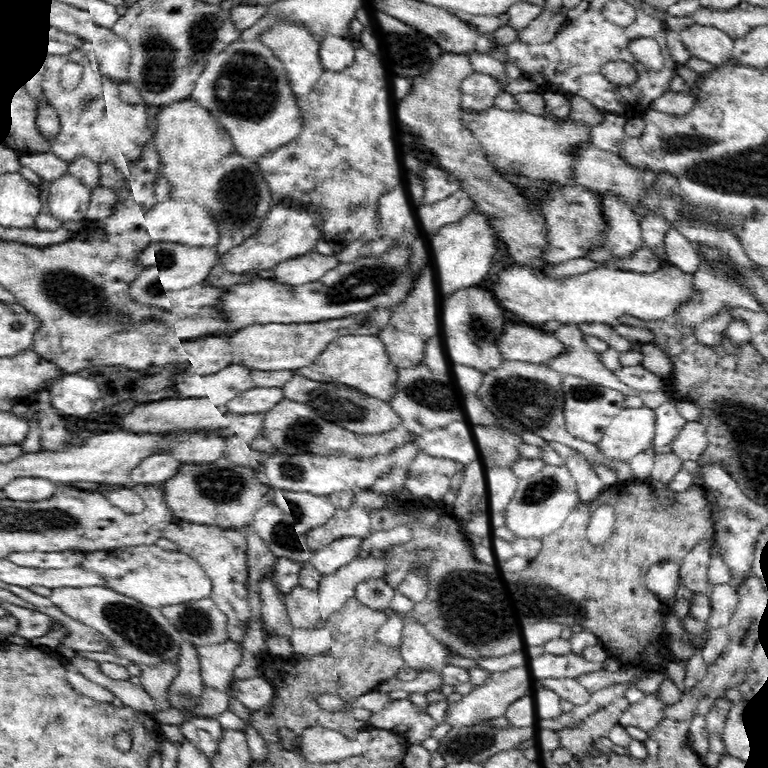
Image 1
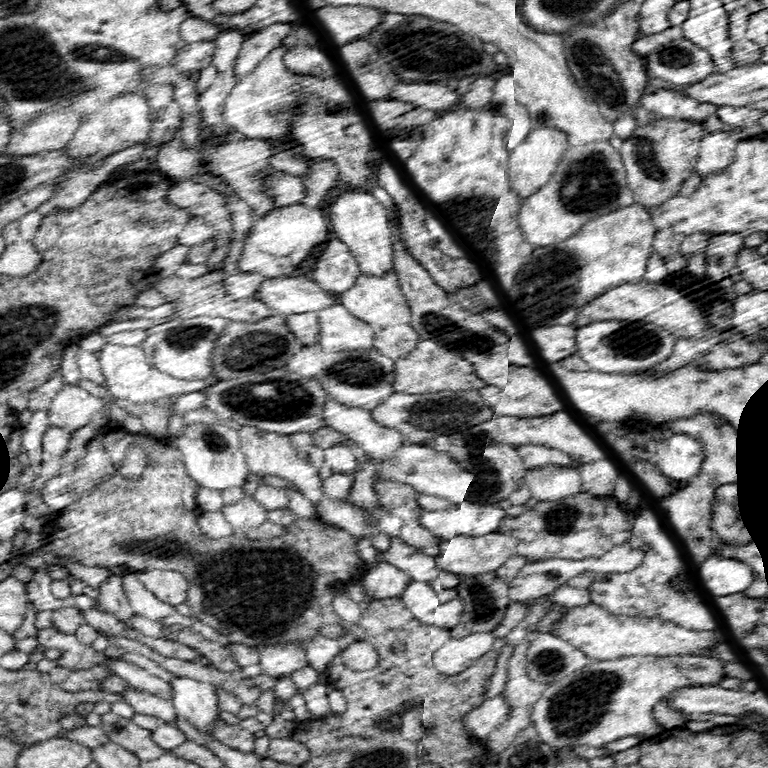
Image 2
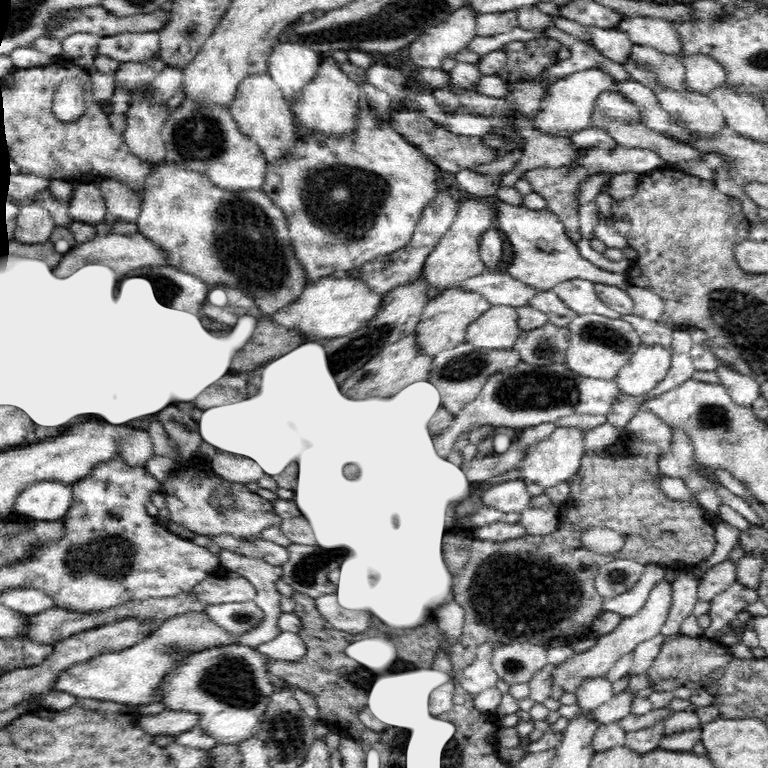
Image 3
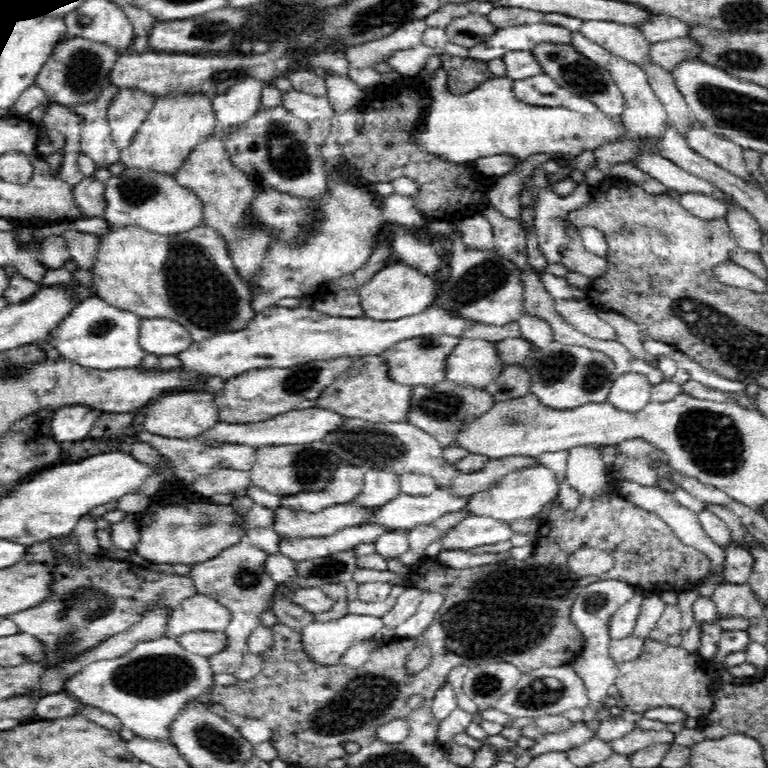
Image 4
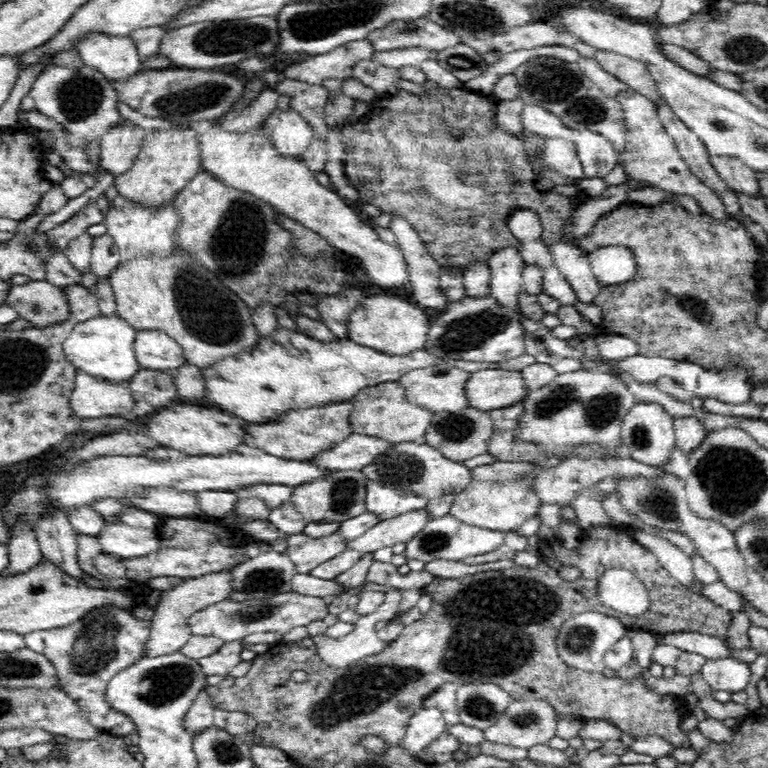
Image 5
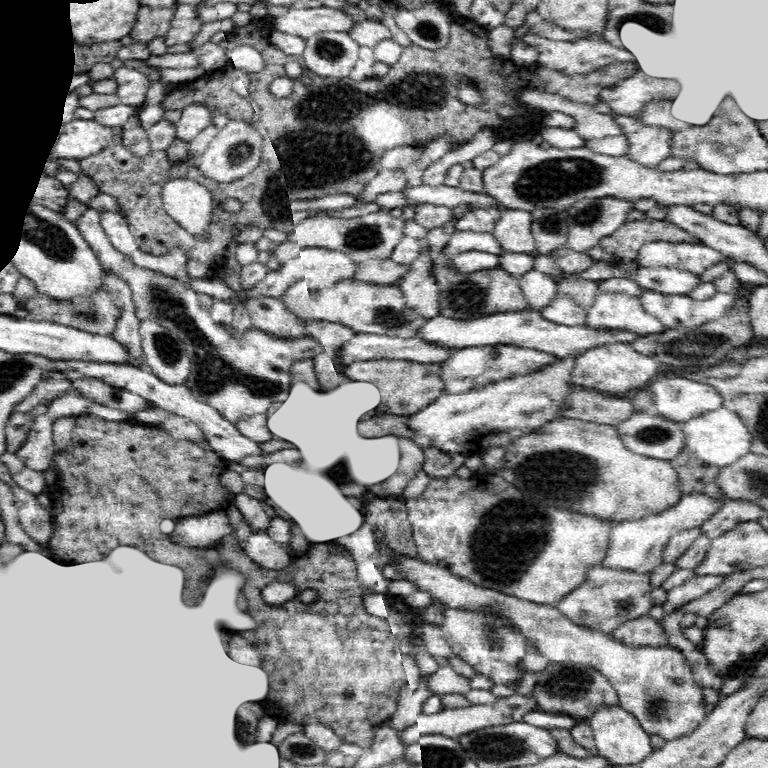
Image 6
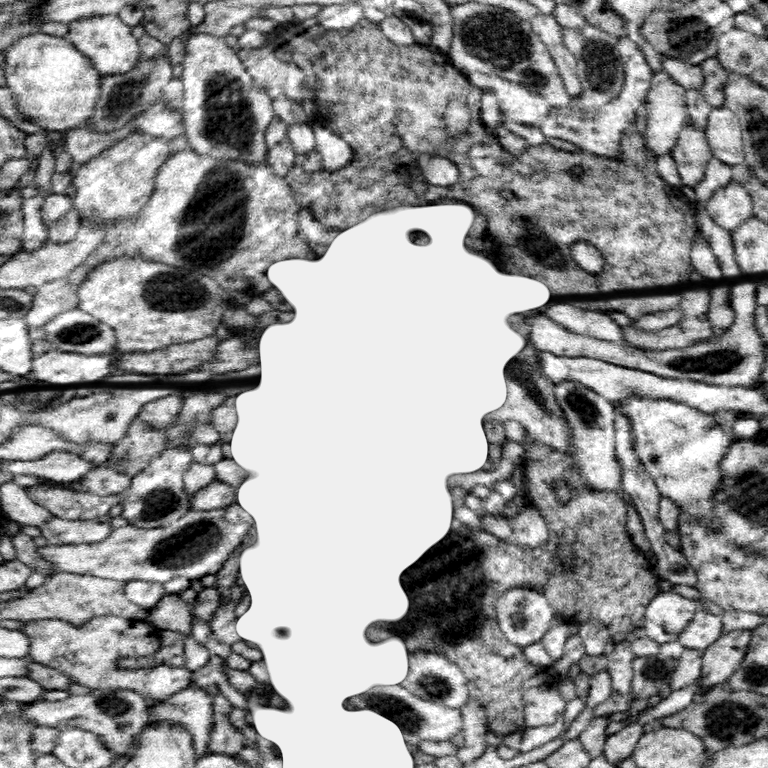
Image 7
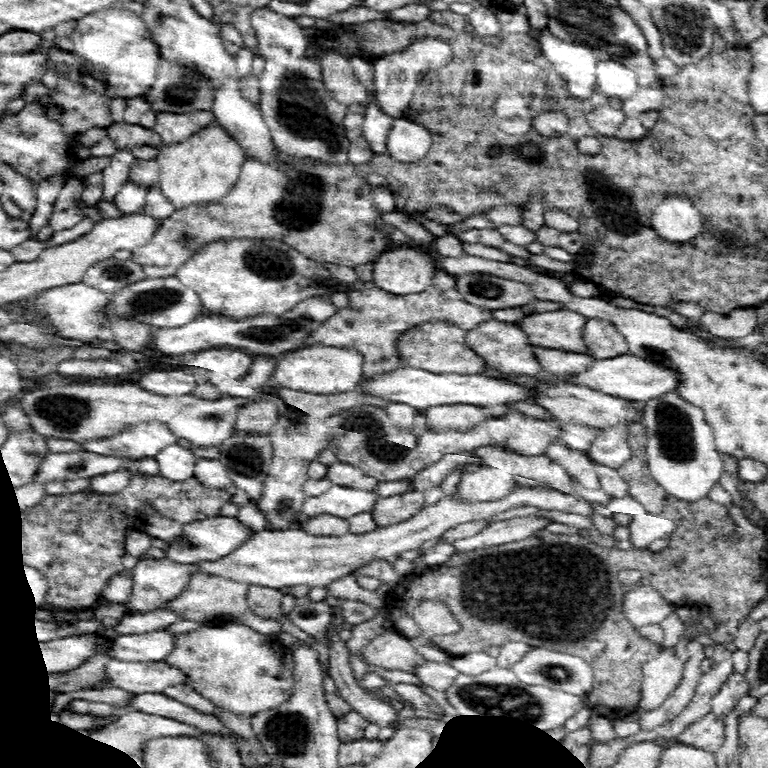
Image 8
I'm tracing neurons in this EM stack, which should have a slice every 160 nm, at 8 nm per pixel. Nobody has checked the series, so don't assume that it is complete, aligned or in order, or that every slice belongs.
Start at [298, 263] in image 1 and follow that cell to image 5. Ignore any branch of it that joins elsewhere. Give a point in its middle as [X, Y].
[303, 368]

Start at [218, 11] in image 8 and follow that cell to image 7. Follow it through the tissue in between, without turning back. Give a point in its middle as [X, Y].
[164, 15]

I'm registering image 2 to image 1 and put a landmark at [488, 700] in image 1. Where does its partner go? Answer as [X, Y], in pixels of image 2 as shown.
[214, 674]

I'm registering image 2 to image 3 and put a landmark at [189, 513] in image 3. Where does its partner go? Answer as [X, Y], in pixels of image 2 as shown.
[613, 543]

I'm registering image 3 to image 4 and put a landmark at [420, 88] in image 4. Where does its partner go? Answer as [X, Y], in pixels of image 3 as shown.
[475, 73]

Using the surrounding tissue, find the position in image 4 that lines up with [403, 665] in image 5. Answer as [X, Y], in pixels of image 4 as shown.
[411, 658]

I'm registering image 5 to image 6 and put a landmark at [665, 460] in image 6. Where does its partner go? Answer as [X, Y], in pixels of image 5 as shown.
[133, 330]

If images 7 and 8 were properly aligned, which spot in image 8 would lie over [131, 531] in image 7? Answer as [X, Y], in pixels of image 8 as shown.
[249, 536]

